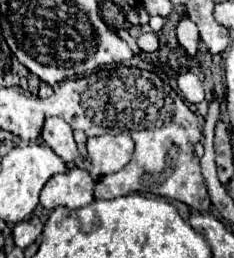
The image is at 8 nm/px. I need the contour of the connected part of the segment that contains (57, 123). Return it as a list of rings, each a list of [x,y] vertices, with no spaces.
[[[48,117],[44,121],[40,137],[44,139],[44,143],[64,163],[72,163],[78,157],[78,149],[76,149],[74,137],[72,137],[72,129],[70,129],[70,125],[64,119],[60,119],[60,117]]]

